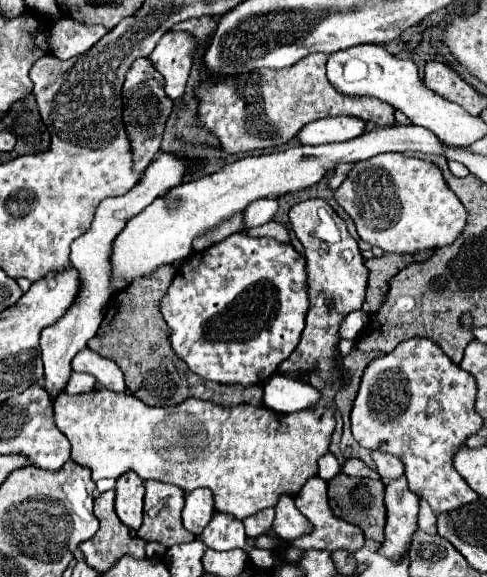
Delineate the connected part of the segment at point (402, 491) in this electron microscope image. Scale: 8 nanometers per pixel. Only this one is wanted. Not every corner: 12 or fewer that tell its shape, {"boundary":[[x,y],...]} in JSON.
{"boundary":[[406,476],[386,484],[386,540],[400,560],[418,528],[418,496]]}

